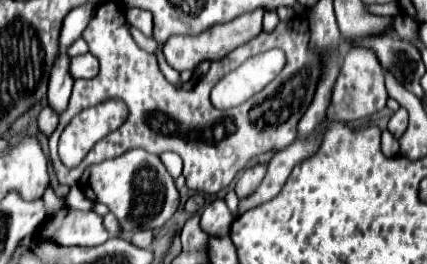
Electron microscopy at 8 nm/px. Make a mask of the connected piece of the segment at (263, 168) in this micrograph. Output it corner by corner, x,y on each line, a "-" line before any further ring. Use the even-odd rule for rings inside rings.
255,164
255,166
247,168
247,170
241,174
241,178
237,180
237,184
235,184
237,196
239,196
239,198
245,198
245,194
253,192
253,190
261,184
261,180
265,178
265,174
267,174
267,164

